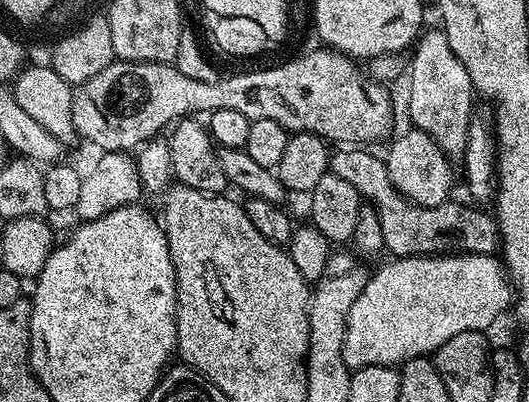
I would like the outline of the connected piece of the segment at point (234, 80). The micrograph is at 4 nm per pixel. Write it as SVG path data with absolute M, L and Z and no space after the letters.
M318 46L315 52L286 60L275 68L223 75L210 83L188 78L173 63L115 59L75 91L72 122L75 133L102 152L137 150L147 140L155 139L162 127L217 108L236 110L249 120L272 118L291 134L311 132L327 142L339 140L342 146L374 146L370 144L384 139L394 124L394 104L386 89L389 87L369 79L354 64L344 53Z

